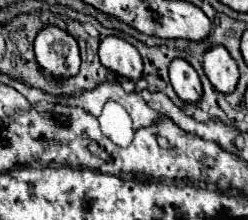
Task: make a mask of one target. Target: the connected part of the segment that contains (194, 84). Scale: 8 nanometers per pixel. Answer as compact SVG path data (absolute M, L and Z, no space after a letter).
M176 58L170 64L170 82L182 102L196 104L200 100L200 94L202 94L200 78L198 78L196 70L186 60Z

